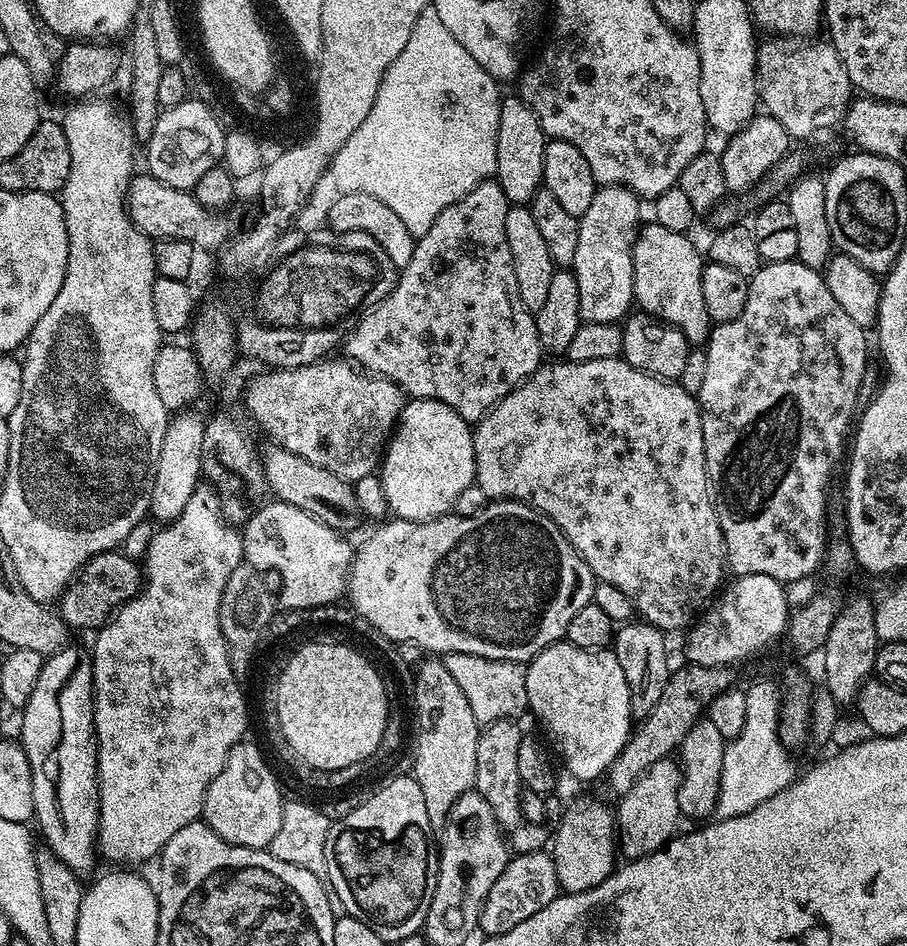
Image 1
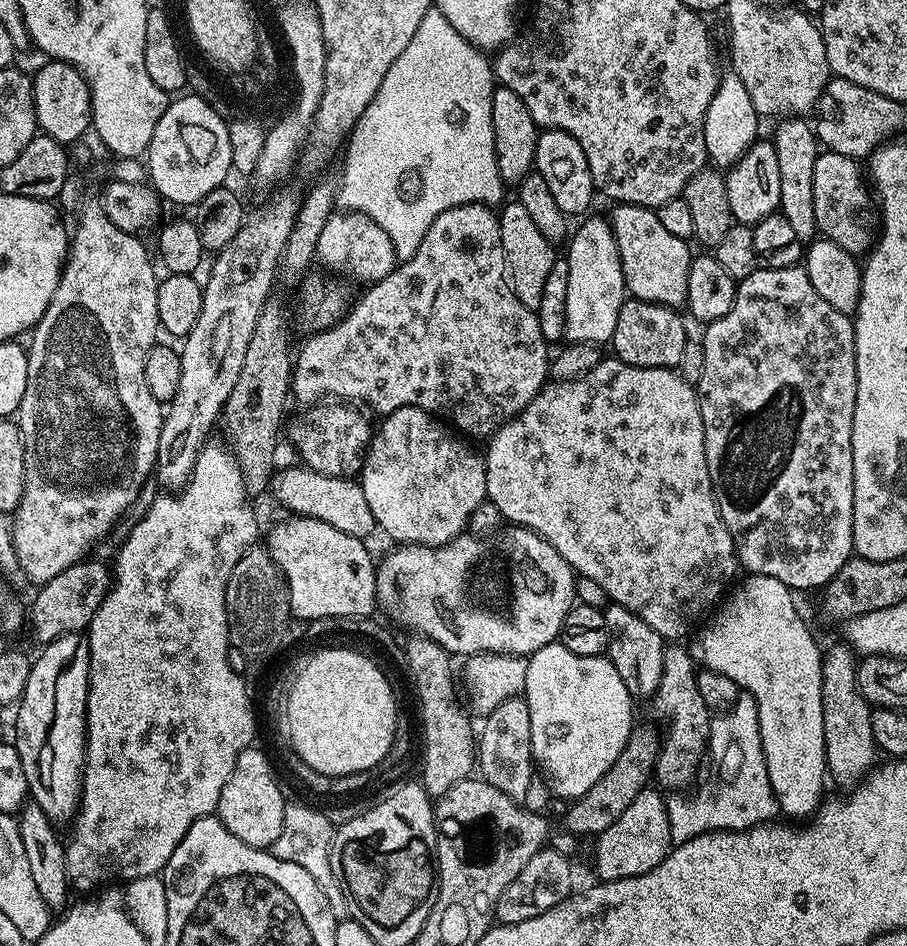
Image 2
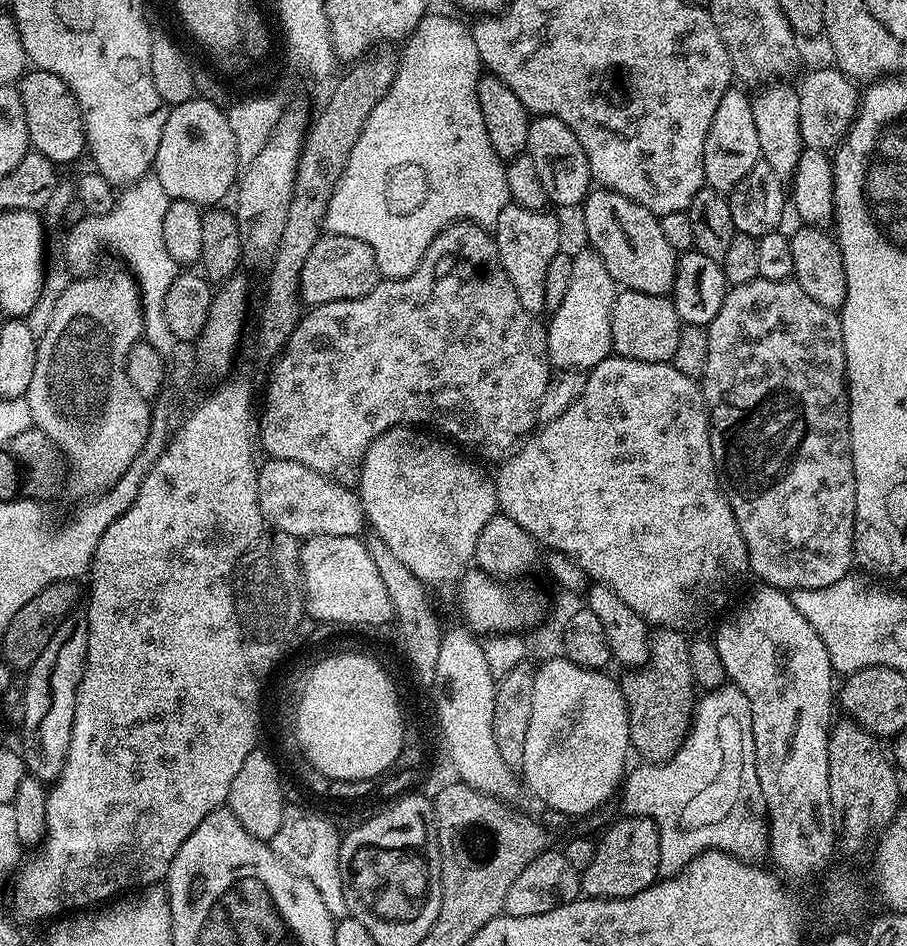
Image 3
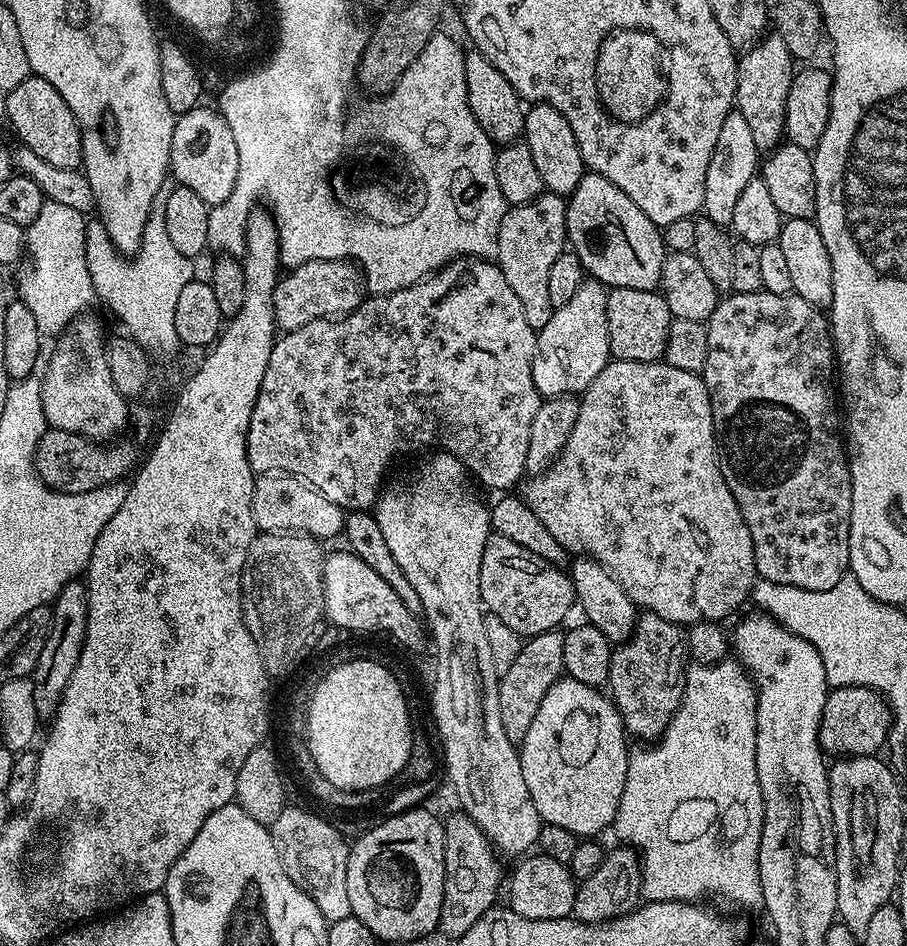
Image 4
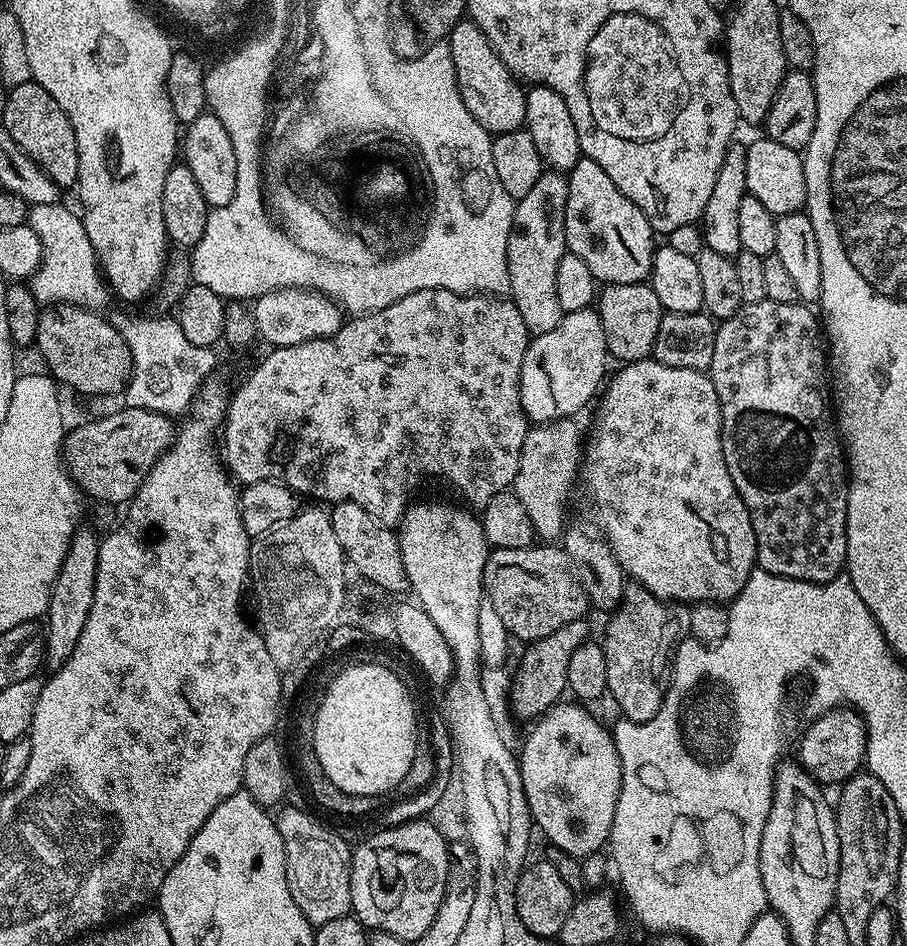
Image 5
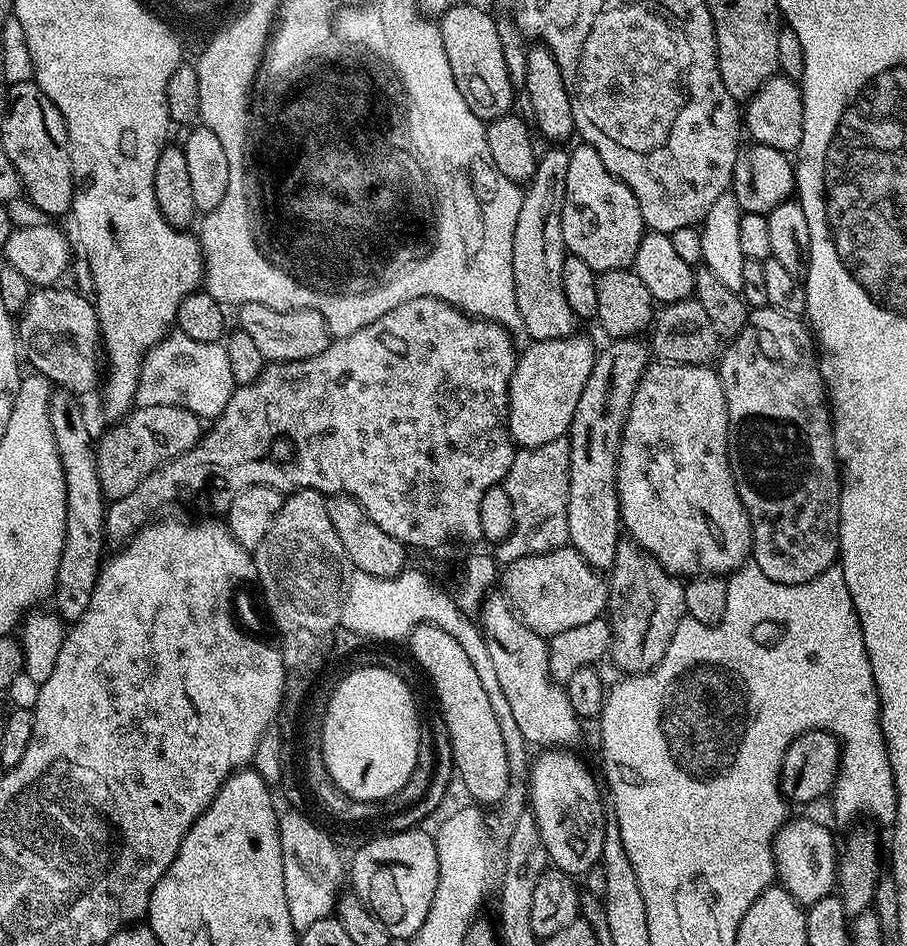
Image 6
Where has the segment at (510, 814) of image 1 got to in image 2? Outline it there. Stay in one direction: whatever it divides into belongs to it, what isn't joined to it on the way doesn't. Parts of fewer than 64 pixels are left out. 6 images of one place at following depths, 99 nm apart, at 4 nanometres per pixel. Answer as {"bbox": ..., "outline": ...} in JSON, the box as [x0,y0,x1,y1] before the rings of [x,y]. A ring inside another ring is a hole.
{"bbox":[478,695,534,802],"outline":[[[523,695],[506,698],[502,706],[497,706],[493,712],[483,717],[478,728],[478,772],[490,786],[502,790],[510,799],[517,802],[527,801],[528,791],[532,788],[532,772],[534,776],[534,761],[532,759],[532,743],[530,742],[530,706]]]}

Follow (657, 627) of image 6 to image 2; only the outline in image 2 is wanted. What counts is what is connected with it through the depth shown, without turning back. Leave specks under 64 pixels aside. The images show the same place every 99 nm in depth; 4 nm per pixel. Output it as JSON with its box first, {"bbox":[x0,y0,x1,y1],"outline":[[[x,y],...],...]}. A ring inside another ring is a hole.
{"bbox":[650,646,712,790],"outline":[[[668,646],[662,658],[662,682],[650,698],[650,705],[668,724],[668,733],[663,733],[660,751],[654,769],[654,780],[661,789],[684,790],[696,776],[700,763],[706,760],[708,752],[708,731],[712,725],[712,716],[702,694],[698,691],[696,673],[698,665],[687,647]],[[658,783],[660,784],[658,784]],[[664,787],[664,788],[663,788]]]}

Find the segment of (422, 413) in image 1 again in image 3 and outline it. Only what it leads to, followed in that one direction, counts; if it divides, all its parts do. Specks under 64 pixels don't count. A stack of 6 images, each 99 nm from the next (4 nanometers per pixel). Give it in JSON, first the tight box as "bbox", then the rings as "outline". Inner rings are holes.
{"bbox":[358,426,498,586],"outline":[[[401,426],[379,436],[368,447],[360,463],[358,495],[367,527],[386,542],[403,565],[408,566],[425,585],[431,586],[444,584],[447,580],[459,581],[463,577],[473,563],[478,534],[482,534],[482,526],[497,515],[498,505],[495,479],[487,476],[475,459],[461,454],[447,439],[427,434],[432,435],[416,426]]]}

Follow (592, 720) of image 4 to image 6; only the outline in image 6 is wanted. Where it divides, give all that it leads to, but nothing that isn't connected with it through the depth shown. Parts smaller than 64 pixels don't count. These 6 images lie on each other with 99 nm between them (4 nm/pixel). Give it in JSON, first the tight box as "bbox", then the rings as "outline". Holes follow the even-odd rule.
{"bbox":[528,750,606,878],"outline":[[[544,750],[539,753],[540,757],[533,759],[530,764],[528,773],[528,798],[530,801],[530,811],[532,817],[538,822],[538,830],[542,834],[542,842],[546,842],[546,850],[548,851],[548,859],[559,871],[567,872],[573,878],[583,877],[585,872],[589,872],[595,864],[600,863],[600,855],[602,854],[602,842],[604,841],[604,818],[606,808],[600,805],[600,788],[596,785],[596,780],[591,776],[589,770],[568,750]]]}

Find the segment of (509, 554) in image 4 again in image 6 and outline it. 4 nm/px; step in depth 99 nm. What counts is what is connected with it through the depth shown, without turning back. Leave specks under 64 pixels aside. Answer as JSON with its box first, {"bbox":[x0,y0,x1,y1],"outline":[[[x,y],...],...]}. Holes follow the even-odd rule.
{"bbox":[500,544,607,639],"outline":[[[567,544],[541,555],[528,555],[505,565],[500,576],[502,592],[528,629],[544,639],[562,630],[599,619],[607,609],[607,581]]]}

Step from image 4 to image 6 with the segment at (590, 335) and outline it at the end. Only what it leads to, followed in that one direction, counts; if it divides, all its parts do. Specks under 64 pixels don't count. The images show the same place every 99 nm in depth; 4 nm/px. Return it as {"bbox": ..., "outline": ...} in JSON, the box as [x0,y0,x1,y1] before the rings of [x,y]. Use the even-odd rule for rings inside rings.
{"bbox":[508,335,598,448],"outline":[[[580,335],[538,340],[519,353],[508,391],[508,433],[520,448],[537,448],[569,435],[582,386],[586,386],[598,355],[591,338]]]}

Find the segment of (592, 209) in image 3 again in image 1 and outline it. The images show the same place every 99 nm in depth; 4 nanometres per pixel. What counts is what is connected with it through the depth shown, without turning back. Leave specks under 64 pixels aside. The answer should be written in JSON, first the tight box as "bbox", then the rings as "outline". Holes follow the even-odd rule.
{"bbox":[632,222,714,346],"outline":[[[655,222],[645,223],[636,233],[632,247],[632,294],[639,311],[649,312],[677,328],[688,339],[689,345],[700,346],[707,341],[714,325],[706,314],[706,302],[702,299],[702,270],[706,260],[701,249],[699,252],[692,245],[692,238],[682,232],[666,230],[666,226],[658,226]]]}

